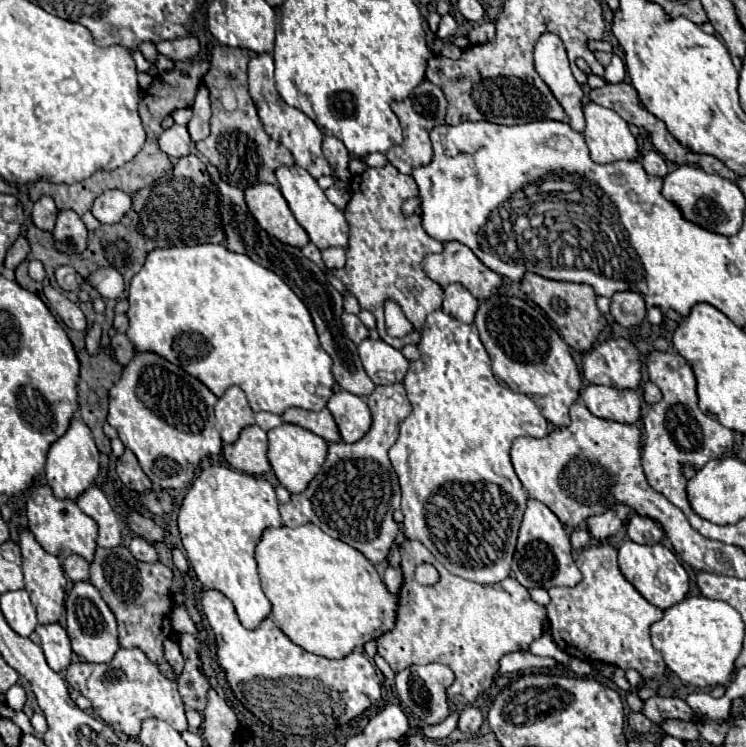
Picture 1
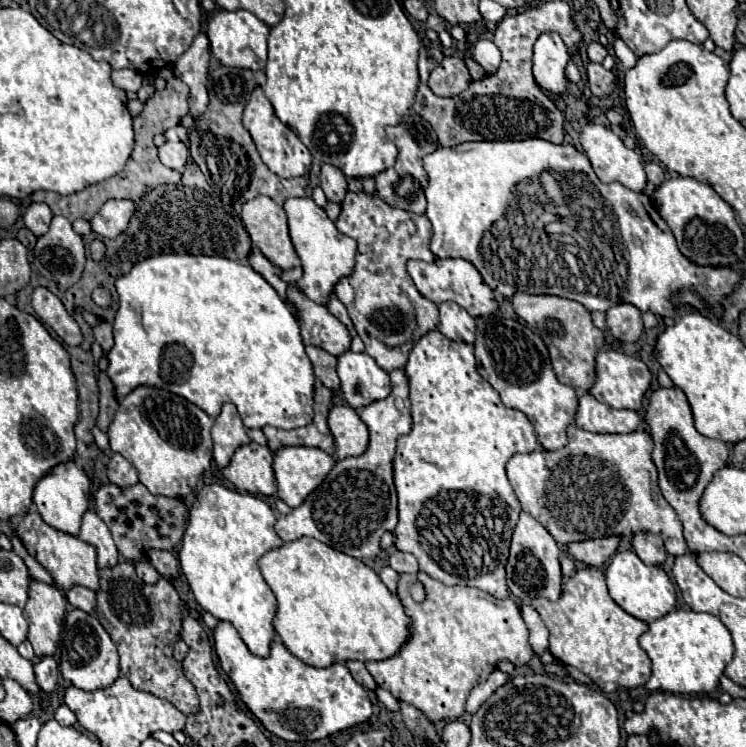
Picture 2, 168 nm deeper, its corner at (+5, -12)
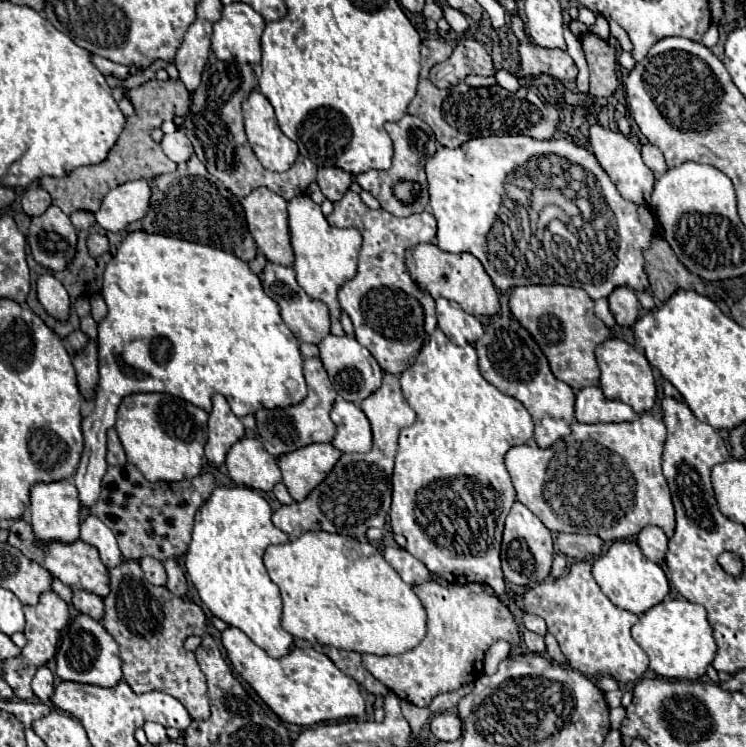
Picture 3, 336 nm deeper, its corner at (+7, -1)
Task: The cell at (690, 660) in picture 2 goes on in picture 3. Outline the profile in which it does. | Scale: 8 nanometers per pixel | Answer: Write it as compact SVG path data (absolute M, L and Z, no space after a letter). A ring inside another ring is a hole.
M665 599L657 603L639 617L639 621L631 627L631 635L649 655L649 669L667 679L697 681L697 677L705 675L717 653L713 627L709 625L705 607L687 599Z

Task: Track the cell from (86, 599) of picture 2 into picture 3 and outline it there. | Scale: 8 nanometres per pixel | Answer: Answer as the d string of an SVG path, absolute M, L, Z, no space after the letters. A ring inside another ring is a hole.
M75 589L73 591L73 605L77 611L101 621L103 617L103 599L95 593L83 591L83 589Z

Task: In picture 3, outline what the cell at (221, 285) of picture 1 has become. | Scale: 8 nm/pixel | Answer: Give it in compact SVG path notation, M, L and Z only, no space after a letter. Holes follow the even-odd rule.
M129 233L125 237L125 241L121 243L121 247L117 249L115 257L107 263L105 267L105 275L103 275L103 289L101 295L107 303L107 317L99 323L99 387L95 393L95 409L89 417L83 419L83 437L85 437L85 451L81 455L81 463L79 469L73 477L73 483L79 489L79 499L83 505L91 507L99 493L101 493L101 479L105 475L107 463L105 463L105 455L107 455L107 431L115 425L115 413L117 407L121 403L121 399L125 395L131 393L145 393L145 391L157 391L157 393L169 393L175 397L181 397L201 409L205 409L209 413L209 409L213 407L211 397L215 393L221 393L227 397L233 413L237 417L245 417L245 415L255 415L257 409L277 409L277 407L289 407L289 405L299 405L305 399L307 393L307 385L305 385L305 377L303 377L303 357L299 351L299 339L289 331L289 327L283 323L281 319L281 307L277 305L277 301L273 301L261 285L261 279L249 269L249 265L245 261L241 261L237 255L227 253L223 249L215 249L209 245L201 245L201 243L191 243L185 239L175 239L175 237L165 237L165 235L149 235L149 233Z

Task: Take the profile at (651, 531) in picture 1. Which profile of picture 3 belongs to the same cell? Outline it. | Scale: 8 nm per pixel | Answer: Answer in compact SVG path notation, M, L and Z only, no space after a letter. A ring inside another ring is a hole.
M647 525L639 531L637 535L637 545L641 547L643 555L649 559L649 561L655 561L655 563L661 563L665 559L665 553L667 553L667 535L655 527L655 525Z

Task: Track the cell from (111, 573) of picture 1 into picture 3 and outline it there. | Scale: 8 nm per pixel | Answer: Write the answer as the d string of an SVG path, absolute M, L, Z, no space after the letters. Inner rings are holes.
M133 559L121 561L121 565L109 569L109 587L111 593L103 599L105 615L101 623L119 645L123 679L135 693L169 693L185 705L193 719L207 719L209 697L205 675L201 673L195 655L183 647L183 641L189 635L205 633L207 619L203 609L191 599L181 599L175 593L169 593L169 589L165 599L165 589L145 581L139 563Z

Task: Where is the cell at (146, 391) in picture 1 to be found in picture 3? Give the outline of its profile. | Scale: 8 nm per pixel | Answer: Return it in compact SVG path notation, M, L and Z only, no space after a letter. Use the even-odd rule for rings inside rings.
M133 393L123 397L115 429L129 463L137 465L147 481L183 481L199 475L207 441L207 411L167 393Z

